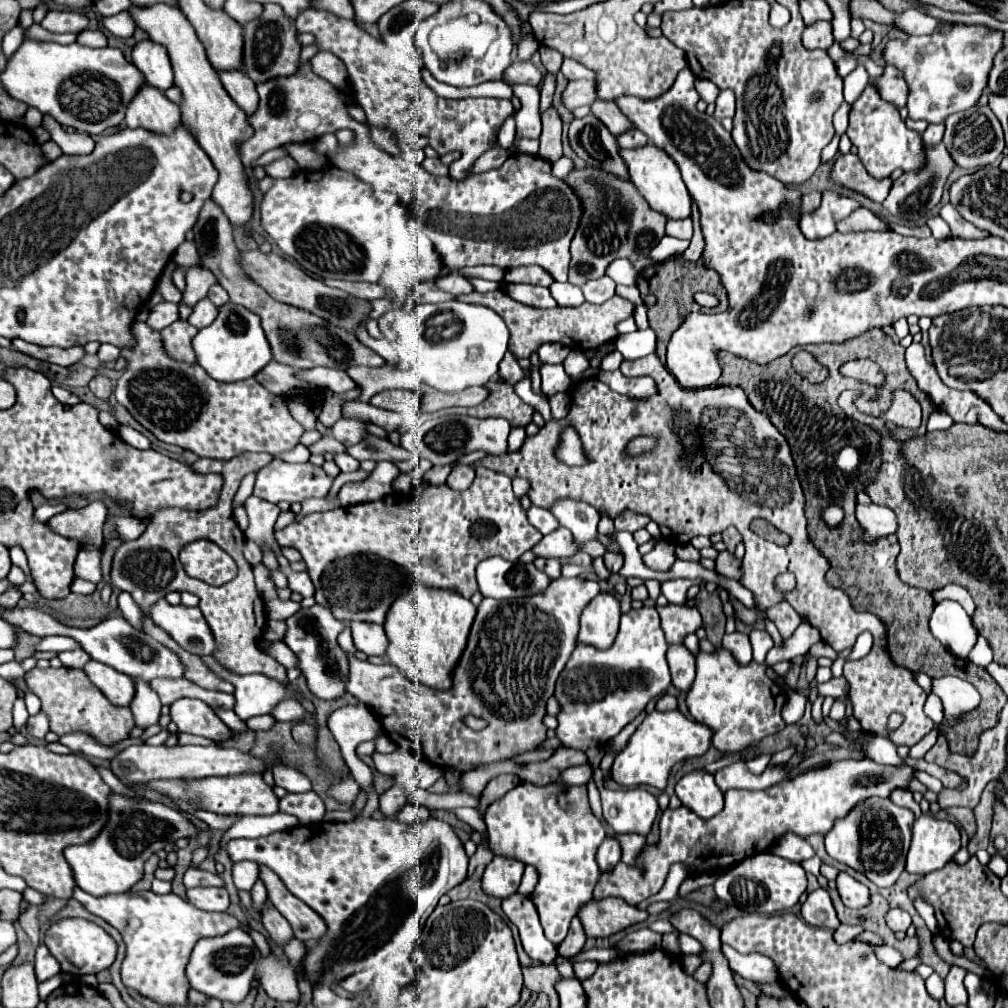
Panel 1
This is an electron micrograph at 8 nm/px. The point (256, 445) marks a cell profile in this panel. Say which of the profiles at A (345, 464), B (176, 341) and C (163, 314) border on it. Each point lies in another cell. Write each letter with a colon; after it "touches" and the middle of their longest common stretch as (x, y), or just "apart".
A: apart
B: touches (167, 354)
C: touches (151, 327)

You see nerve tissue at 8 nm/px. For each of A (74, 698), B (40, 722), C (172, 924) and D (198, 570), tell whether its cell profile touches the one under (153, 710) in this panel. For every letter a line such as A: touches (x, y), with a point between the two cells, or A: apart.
A: touches (132, 716)
B: apart
C: apart
D: apart

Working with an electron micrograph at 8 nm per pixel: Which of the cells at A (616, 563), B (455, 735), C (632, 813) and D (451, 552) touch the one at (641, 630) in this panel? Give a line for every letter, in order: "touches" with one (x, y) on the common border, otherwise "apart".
A: apart
B: touches (563, 668)
C: touches (593, 747)
D: apart

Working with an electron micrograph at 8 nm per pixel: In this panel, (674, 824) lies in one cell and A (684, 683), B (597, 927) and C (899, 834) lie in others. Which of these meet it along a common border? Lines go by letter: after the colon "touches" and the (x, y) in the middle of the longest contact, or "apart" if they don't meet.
A: apart
B: touches (615, 897)
C: touches (853, 806)

